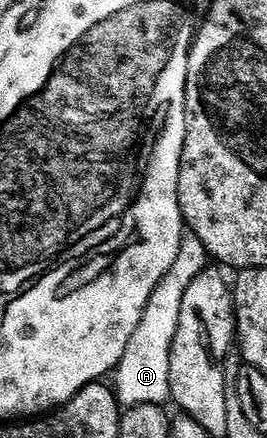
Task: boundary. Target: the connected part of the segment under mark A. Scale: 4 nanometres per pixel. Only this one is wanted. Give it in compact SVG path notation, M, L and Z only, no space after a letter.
M184 234L179 240L177 261L173 261L169 273L165 273L149 297L145 313L137 329L133 329L133 337L129 337L129 345L113 372L113 390L124 408L150 403L163 405L171 399L169 357L173 337L177 333L177 321L181 317L181 301L185 297L185 289L189 289L189 285L193 285L195 278L207 270L208 266L209 256L205 245L201 245L196 235Z

